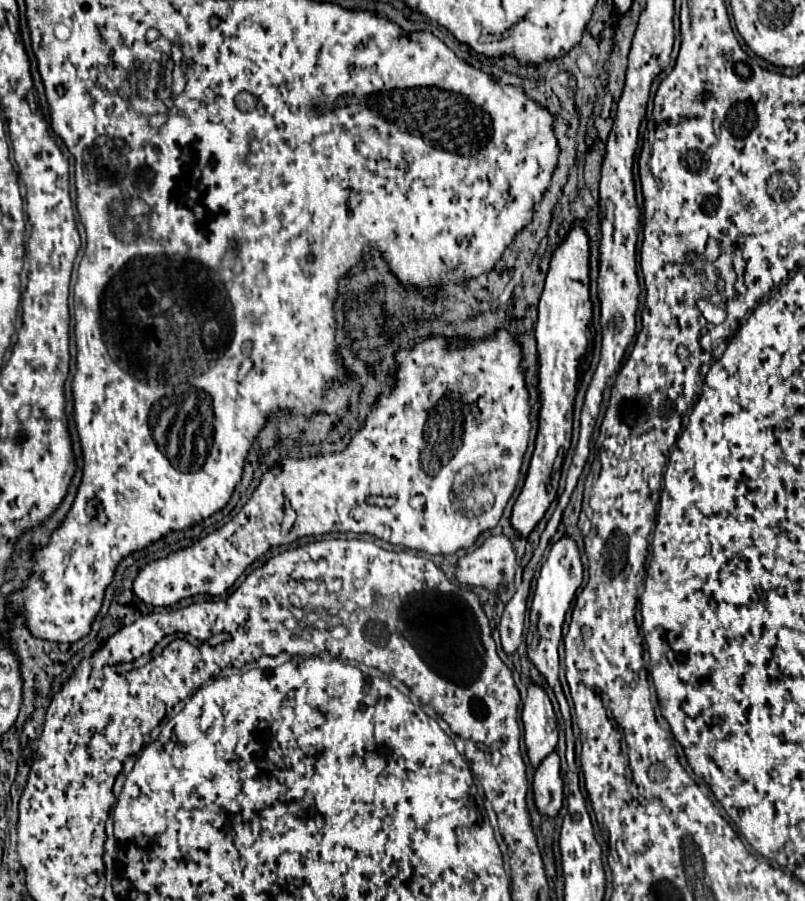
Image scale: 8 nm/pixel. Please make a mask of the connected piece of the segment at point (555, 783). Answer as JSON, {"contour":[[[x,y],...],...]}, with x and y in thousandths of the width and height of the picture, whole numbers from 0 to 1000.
{"contour":[[[682,837],[662,863],[662,888],[665,897],[677,906],[692,906],[699,895],[699,866],[694,861],[694,839]]]}

